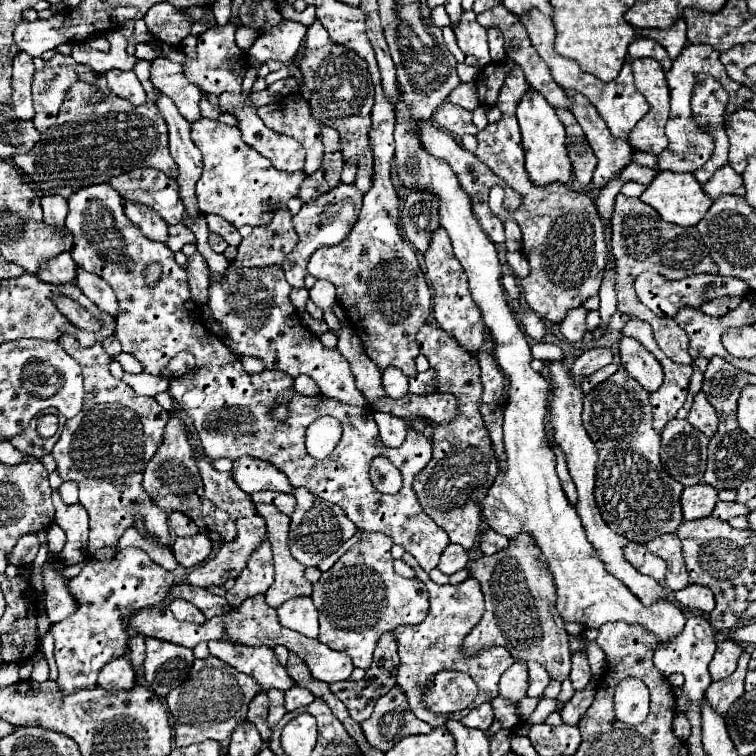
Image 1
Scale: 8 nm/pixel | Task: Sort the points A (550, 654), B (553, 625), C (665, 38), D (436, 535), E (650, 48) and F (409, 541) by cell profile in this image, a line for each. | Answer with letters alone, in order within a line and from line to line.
A B
C
D F
E

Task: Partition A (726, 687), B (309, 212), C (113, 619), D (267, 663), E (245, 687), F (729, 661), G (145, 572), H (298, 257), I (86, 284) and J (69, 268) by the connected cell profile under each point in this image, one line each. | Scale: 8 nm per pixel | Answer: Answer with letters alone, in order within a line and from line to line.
A
B H
C G
D
E
F
I
J

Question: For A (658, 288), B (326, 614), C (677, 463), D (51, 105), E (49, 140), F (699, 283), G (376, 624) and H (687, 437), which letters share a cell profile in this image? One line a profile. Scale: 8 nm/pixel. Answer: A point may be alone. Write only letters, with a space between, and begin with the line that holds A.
A F
B G
C H
D
E

